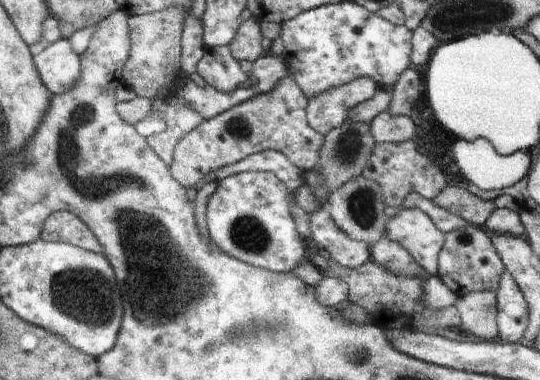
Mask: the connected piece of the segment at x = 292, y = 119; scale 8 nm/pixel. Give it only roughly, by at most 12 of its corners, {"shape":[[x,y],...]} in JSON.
{"shape":[[285,75],[184,135],[169,166],[193,187],[265,150],[305,172],[327,136]]}

